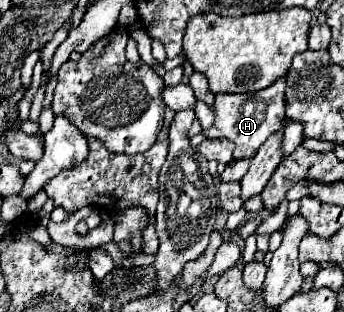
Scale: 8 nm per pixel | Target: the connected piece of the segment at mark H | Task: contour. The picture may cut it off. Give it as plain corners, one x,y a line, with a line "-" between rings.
278,79
268,89
262,89
258,93
218,93
212,105
214,111
214,123
210,129
204,131
208,139
228,139
234,147
234,159
252,159
260,145
268,139
268,135
282,129
284,123
284,89
286,79

